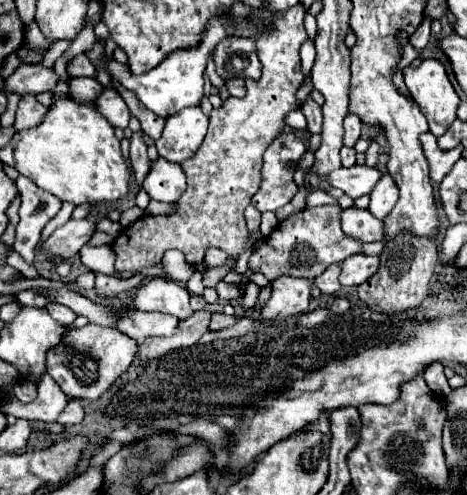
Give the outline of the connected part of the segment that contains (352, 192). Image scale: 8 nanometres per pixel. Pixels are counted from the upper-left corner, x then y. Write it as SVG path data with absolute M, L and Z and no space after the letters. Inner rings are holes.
M354 165L348 169L336 169L328 175L324 175L322 179L326 183L330 183L332 187L342 189L352 199L356 199L356 197L368 195L372 191L372 187L376 185L378 177L382 177L382 173L378 169L368 167L368 165Z

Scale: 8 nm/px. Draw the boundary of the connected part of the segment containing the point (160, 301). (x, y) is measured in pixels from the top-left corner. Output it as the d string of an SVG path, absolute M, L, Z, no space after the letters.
M158 277L150 279L146 285L138 289L138 295L134 297L134 305L140 311L160 311L182 319L188 319L192 315L190 307L190 293L186 287L182 287L176 281Z

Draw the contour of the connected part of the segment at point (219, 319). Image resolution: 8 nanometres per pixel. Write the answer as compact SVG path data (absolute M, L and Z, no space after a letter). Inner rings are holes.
M212 313L208 331L218 331L218 329L222 329L222 327L230 327L230 325L234 325L236 321L238 321L236 317L228 317L228 315L224 315L224 313Z

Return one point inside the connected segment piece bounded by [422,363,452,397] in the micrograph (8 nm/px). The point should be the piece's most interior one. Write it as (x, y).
(434, 375)

